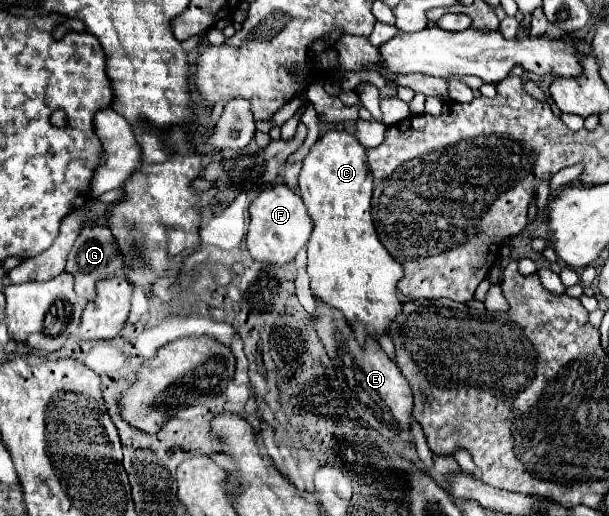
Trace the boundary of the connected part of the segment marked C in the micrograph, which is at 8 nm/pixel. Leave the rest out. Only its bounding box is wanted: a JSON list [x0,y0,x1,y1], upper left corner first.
[299,129,403,343]

